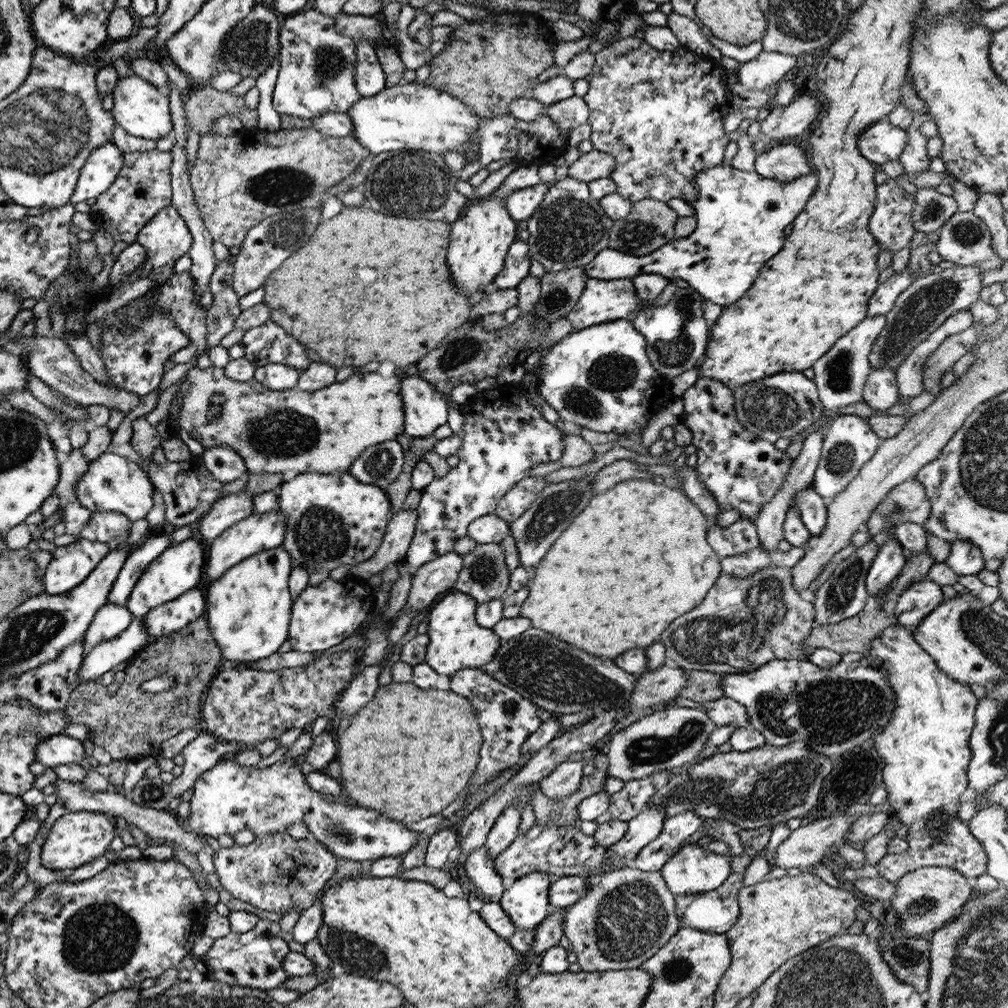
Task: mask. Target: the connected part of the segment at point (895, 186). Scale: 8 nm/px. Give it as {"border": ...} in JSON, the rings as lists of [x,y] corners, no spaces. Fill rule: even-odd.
{"border":[[[904,175],[889,178],[886,184],[876,187],[876,207],[868,224],[868,230],[880,243],[880,250],[888,249],[895,254],[910,245],[916,230],[912,226],[911,211],[913,210],[913,197],[918,188]]]}

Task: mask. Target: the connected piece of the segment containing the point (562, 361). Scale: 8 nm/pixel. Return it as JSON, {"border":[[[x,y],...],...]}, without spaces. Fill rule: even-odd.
{"border":[[[618,319],[574,331],[554,345],[544,358],[540,358],[537,390],[563,421],[598,432],[612,432],[617,436],[625,434],[625,443],[633,444],[634,439],[641,438],[643,429],[653,418],[648,416],[648,412],[652,410],[650,400],[658,392],[656,378],[660,380],[662,377],[658,373],[646,354],[646,337],[634,328],[631,320]]]}

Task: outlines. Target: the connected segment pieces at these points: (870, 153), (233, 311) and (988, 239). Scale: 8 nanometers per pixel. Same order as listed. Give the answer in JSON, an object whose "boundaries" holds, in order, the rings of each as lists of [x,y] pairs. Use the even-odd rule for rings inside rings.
{"boundaries":[[[[886,116],[866,126],[858,140],[860,153],[878,165],[897,160],[907,145],[908,131],[890,124]]],[[[231,258],[216,260],[216,271],[212,274],[209,291],[213,304],[206,308],[208,326],[208,348],[220,346],[220,340],[234,330],[236,318],[240,316],[238,294],[232,289],[234,262]]],[[[972,211],[954,214],[938,231],[940,231],[940,238],[938,238],[936,252],[946,262],[954,262],[959,268],[966,266],[980,268],[981,275],[992,273],[993,270],[998,270],[1004,264],[1004,259],[996,255],[996,251],[992,249],[992,234],[987,224],[975,216]]]]}

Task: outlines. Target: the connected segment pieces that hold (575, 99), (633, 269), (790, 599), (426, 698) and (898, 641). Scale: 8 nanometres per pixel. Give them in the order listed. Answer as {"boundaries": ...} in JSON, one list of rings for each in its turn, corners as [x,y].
{"boundaries":[[[[576,95],[545,107],[550,119],[560,127],[560,133],[568,136],[576,127],[589,119],[590,110],[583,97]]],[[[717,165],[715,168],[705,169],[700,172],[692,182],[698,187],[700,196],[697,200],[688,203],[694,206],[697,227],[687,237],[674,238],[670,243],[660,246],[658,250],[651,251],[646,256],[630,256],[620,250],[604,248],[586,265],[585,272],[594,280],[618,280],[633,279],[640,274],[660,274],[666,279],[682,279],[687,282],[694,291],[698,291],[706,300],[724,307],[734,304],[744,296],[744,292],[754,284],[754,280],[760,274],[760,268],[773,256],[776,256],[784,246],[786,238],[786,225],[804,211],[808,200],[818,185],[818,178],[814,172],[806,176],[800,176],[791,182],[779,182],[778,180],[762,178],[758,172],[745,172],[732,166]]],[[[768,566],[748,578],[734,578],[721,571],[718,580],[692,612],[676,618],[662,634],[666,660],[682,670],[708,670],[712,664],[729,664],[740,673],[756,671],[772,660],[808,660],[805,642],[816,627],[814,604],[792,585],[791,568]]],[[[411,681],[391,683],[378,688],[374,700],[368,702],[350,726],[338,736],[338,758],[342,766],[342,786],[352,800],[366,808],[374,808],[388,820],[410,824],[438,814],[452,804],[466,788],[480,760],[482,733],[476,709],[468,698],[451,690],[422,690]]],[[[896,622],[895,626],[889,626],[889,628],[882,630],[881,634],[877,638],[874,638],[869,642],[869,648],[864,651],[869,655],[871,664],[875,664],[880,671],[883,671],[886,676],[885,680],[887,680],[887,684],[892,688],[895,695],[895,707],[894,711],[892,711],[892,717],[890,717],[890,721],[888,721],[886,727],[880,731],[880,734],[877,734],[874,737],[874,748],[876,748],[876,752],[878,752],[877,754],[882,756],[882,761],[885,763],[882,778],[884,778],[883,785],[885,785],[888,792],[887,801],[898,813],[898,820],[908,828],[906,839],[908,850],[904,852],[904,855],[899,859],[887,858],[880,860],[876,866],[880,875],[894,883],[894,886],[896,886],[898,880],[900,880],[900,878],[902,878],[906,873],[912,872],[920,867],[948,867],[962,873],[962,875],[967,879],[972,880],[973,878],[986,873],[988,864],[986,849],[982,847],[982,843],[980,843],[980,841],[969,831],[969,825],[959,818],[959,802],[961,802],[965,793],[968,792],[967,769],[972,761],[972,749],[970,749],[968,740],[970,738],[970,734],[972,734],[972,728],[974,728],[974,712],[976,712],[979,700],[976,699],[976,696],[974,696],[973,692],[966,685],[956,683],[955,680],[948,678],[946,674],[940,671],[940,668],[938,668],[938,666],[933,662],[933,659],[928,655],[928,652],[925,652],[920,647],[920,644],[916,642],[914,632],[915,628],[912,626],[906,627]]]]}

